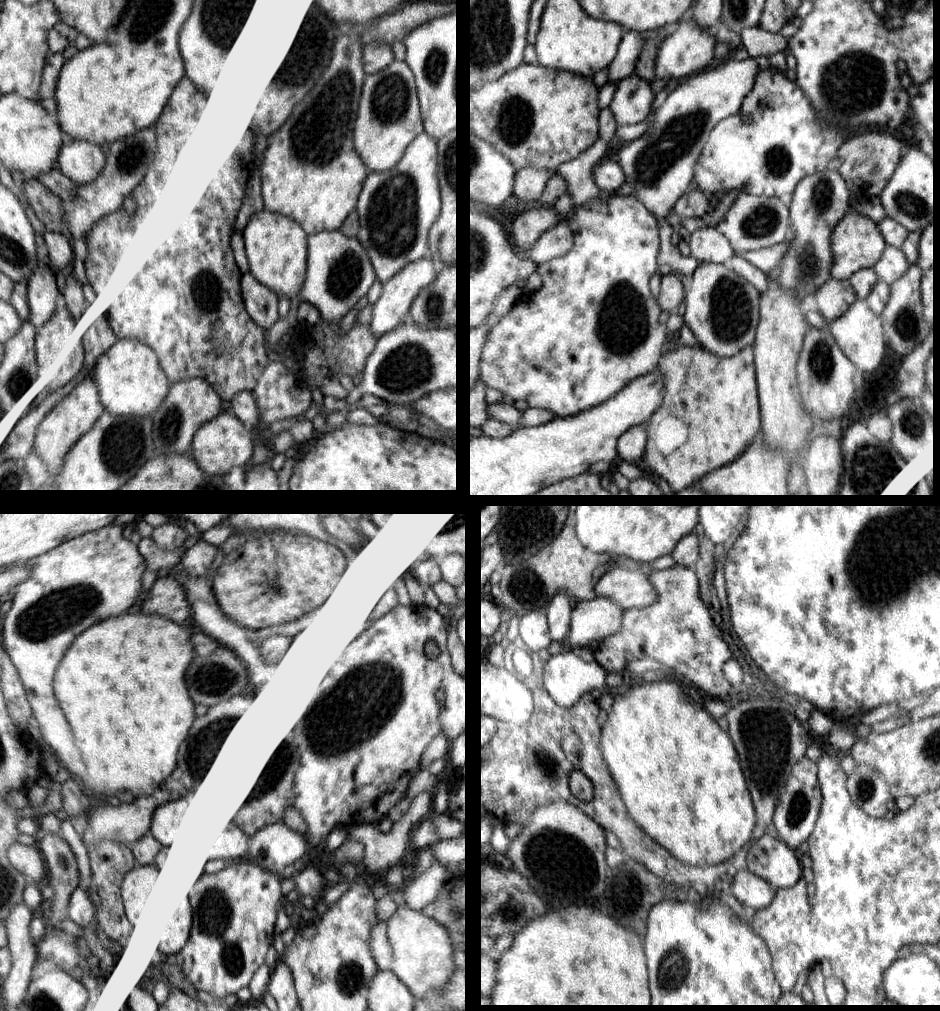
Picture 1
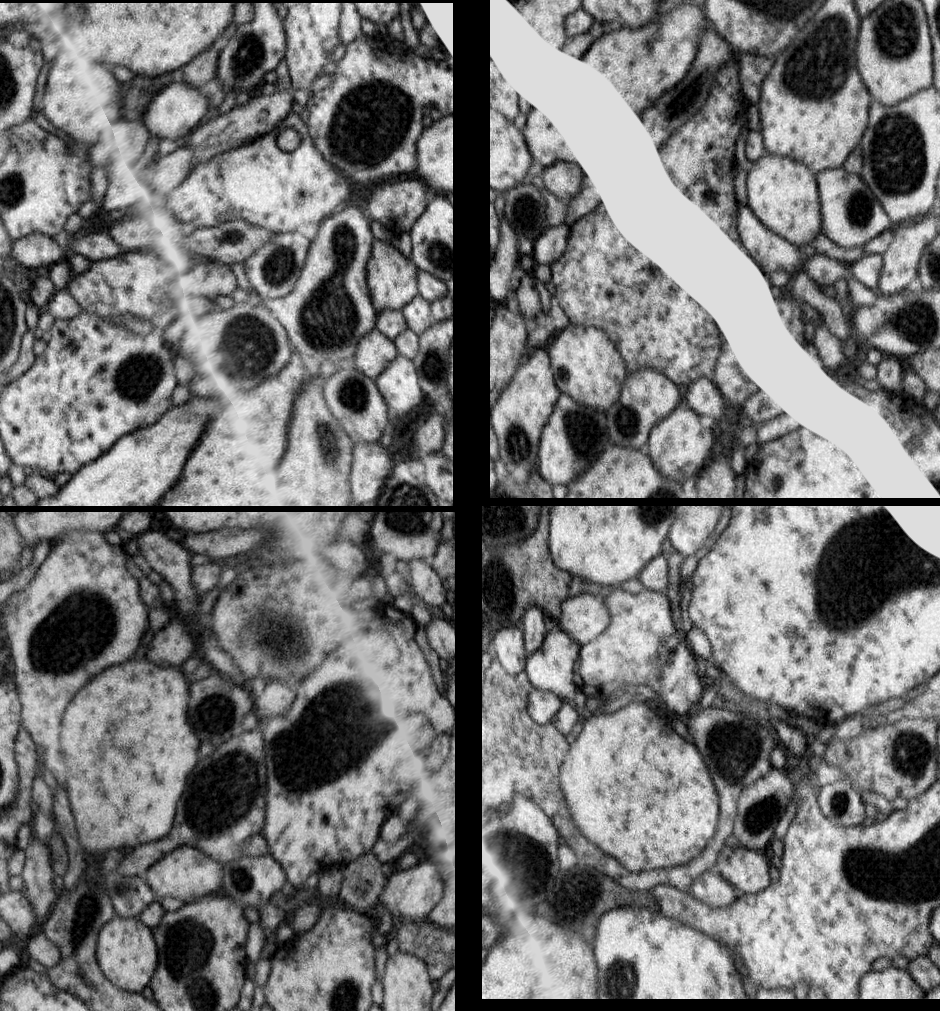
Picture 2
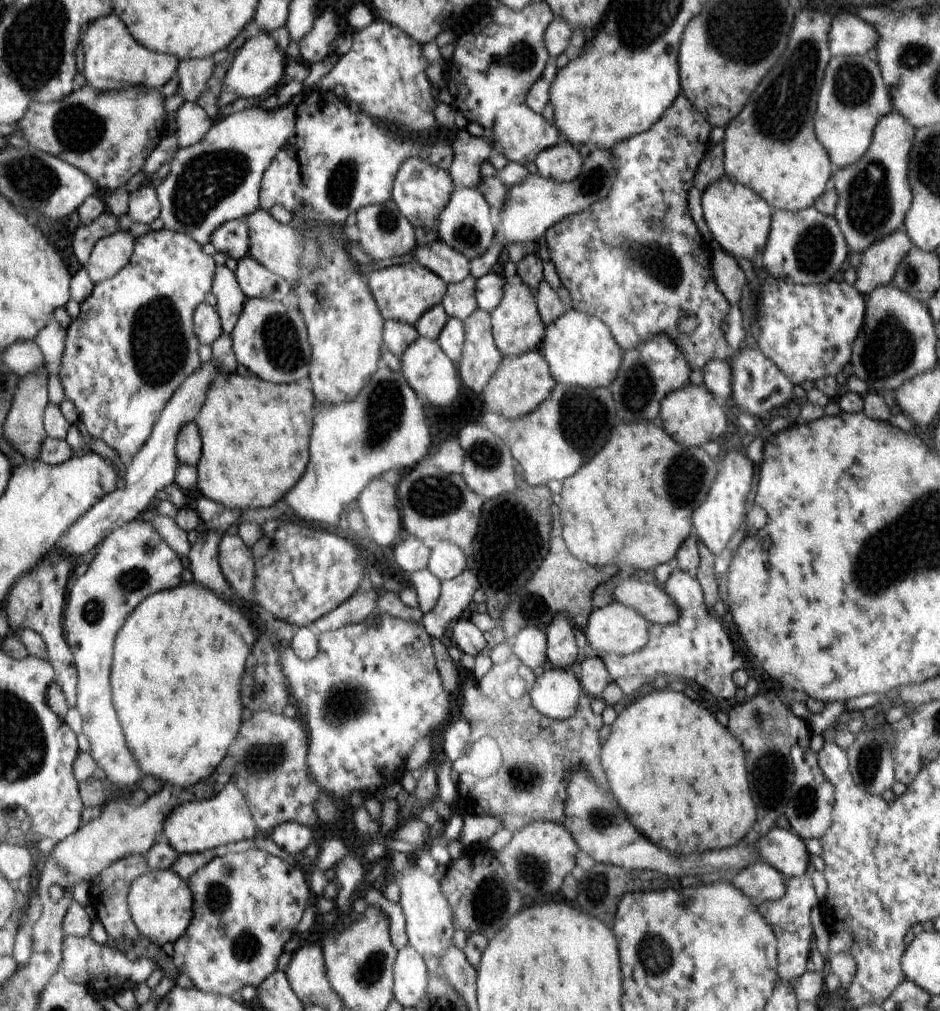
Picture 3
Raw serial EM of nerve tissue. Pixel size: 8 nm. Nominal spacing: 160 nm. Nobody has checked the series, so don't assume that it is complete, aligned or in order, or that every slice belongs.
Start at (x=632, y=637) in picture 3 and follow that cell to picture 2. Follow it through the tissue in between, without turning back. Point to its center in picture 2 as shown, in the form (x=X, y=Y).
(x=555, y=669)

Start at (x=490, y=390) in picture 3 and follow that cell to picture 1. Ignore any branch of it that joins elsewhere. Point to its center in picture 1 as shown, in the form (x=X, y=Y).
(x=64, y=426)

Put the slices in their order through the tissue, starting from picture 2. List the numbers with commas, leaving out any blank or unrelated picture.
2, 1, 3

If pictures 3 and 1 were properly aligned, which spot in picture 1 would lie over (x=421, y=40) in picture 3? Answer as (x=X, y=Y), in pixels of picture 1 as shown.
(x=868, y=4)

